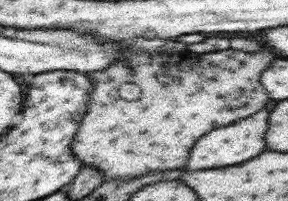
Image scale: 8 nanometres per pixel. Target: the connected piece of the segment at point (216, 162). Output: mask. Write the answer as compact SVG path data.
M265 107L247 119L237 120L237 123L233 123L229 127L217 127L213 131L209 131L195 143L191 157L187 161L187 169L197 171L197 169L229 167L229 165L237 165L241 161L257 157L259 153L263 153L267 149L267 145L265 145L265 131L267 131L267 123L269 123L267 117L269 117L269 109Z

